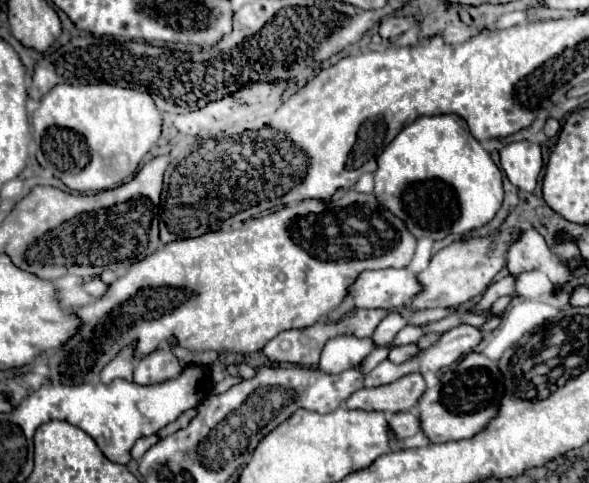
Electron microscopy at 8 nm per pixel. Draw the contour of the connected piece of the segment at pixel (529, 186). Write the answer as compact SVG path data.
M528 140L512 142L500 150L502 168L508 180L524 192L532 192L538 184L538 174L542 170L540 146Z

